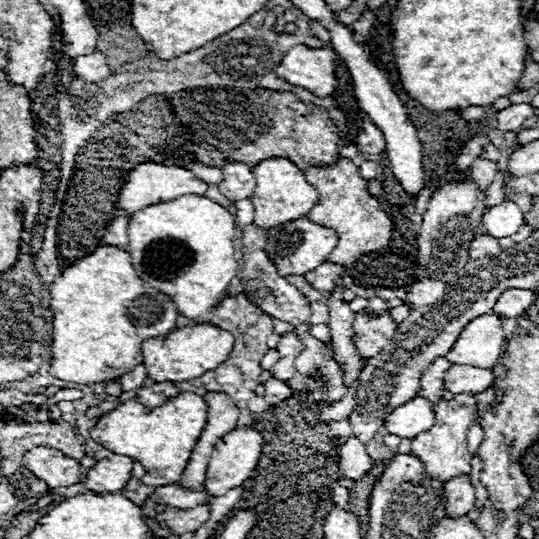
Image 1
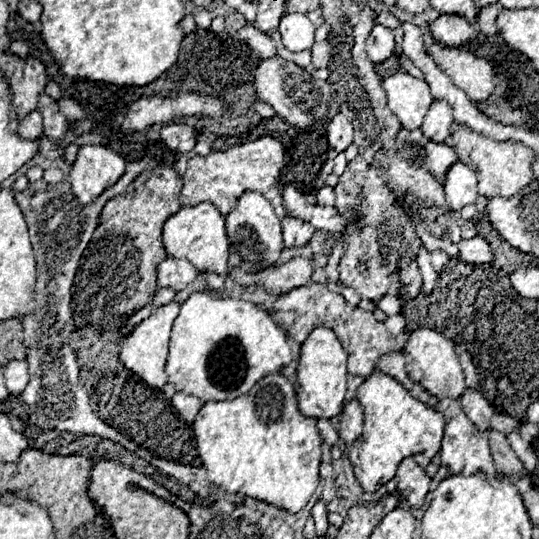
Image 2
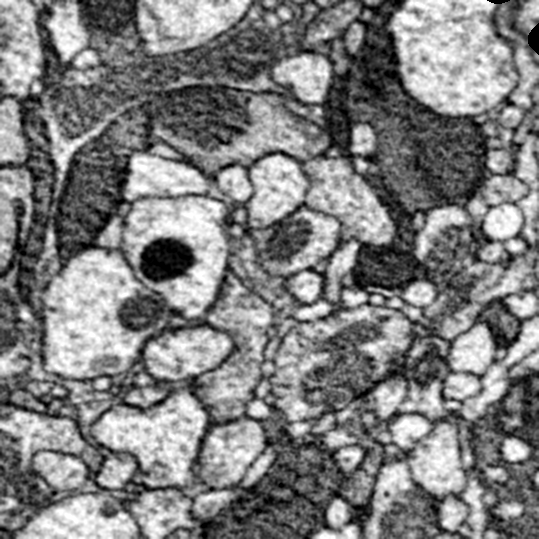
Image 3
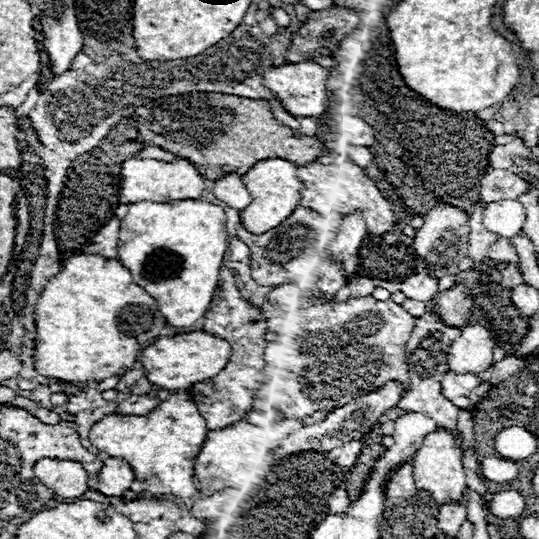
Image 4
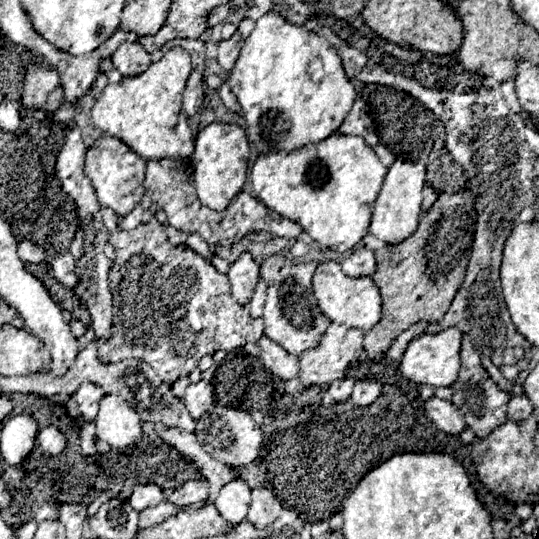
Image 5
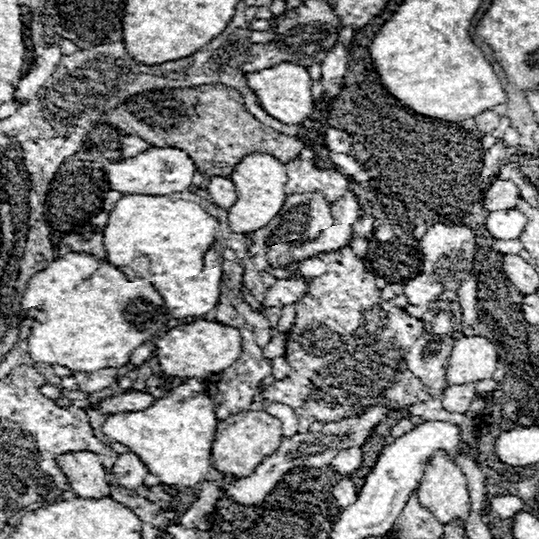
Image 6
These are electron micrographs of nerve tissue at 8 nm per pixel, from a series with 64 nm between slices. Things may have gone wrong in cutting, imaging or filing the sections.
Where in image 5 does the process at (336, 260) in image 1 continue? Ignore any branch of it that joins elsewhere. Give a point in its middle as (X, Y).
(340, 346)

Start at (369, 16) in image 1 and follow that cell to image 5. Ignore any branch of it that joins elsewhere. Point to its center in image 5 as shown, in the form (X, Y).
(443, 415)

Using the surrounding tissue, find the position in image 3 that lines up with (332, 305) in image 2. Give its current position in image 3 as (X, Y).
(255, 340)

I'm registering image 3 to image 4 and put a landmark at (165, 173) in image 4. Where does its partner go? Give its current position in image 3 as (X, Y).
(167, 167)

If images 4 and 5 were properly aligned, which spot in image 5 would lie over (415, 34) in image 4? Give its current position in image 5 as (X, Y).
(436, 483)

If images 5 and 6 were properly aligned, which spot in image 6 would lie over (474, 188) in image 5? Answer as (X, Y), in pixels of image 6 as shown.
(113, 107)

